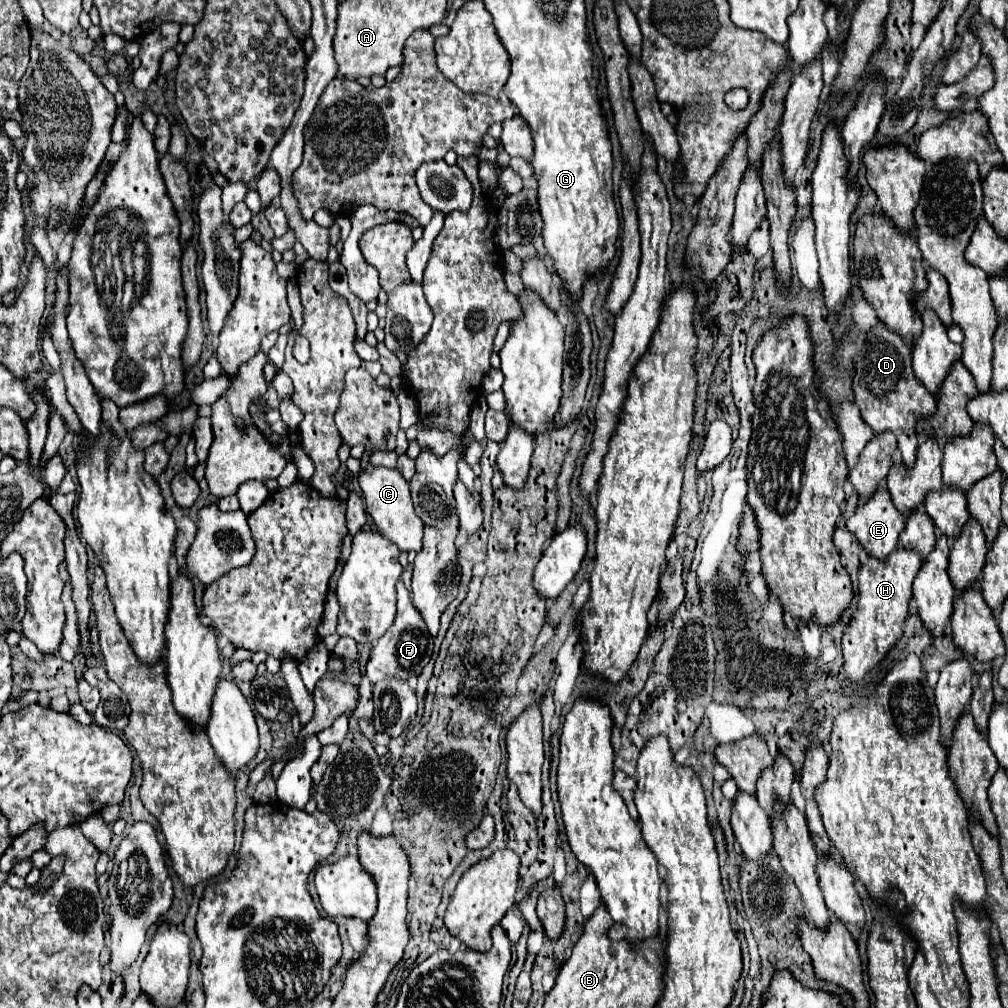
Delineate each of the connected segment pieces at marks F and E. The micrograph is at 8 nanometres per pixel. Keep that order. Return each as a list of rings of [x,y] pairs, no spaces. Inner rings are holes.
[[[399,581],[397,583],[397,617],[395,623],[387,629],[387,633],[375,641],[371,649],[371,657],[365,665],[365,675],[369,681],[381,681],[385,677],[399,677],[399,679],[409,679],[413,675],[419,675],[421,669],[429,663],[433,653],[433,637],[429,635],[429,629],[419,613],[419,609],[413,605],[409,591],[405,585]]]
[[[881,485],[877,493],[847,519],[847,529],[857,537],[867,555],[885,561],[897,549],[905,521],[903,515],[897,515],[893,503],[889,503],[889,491]]]

